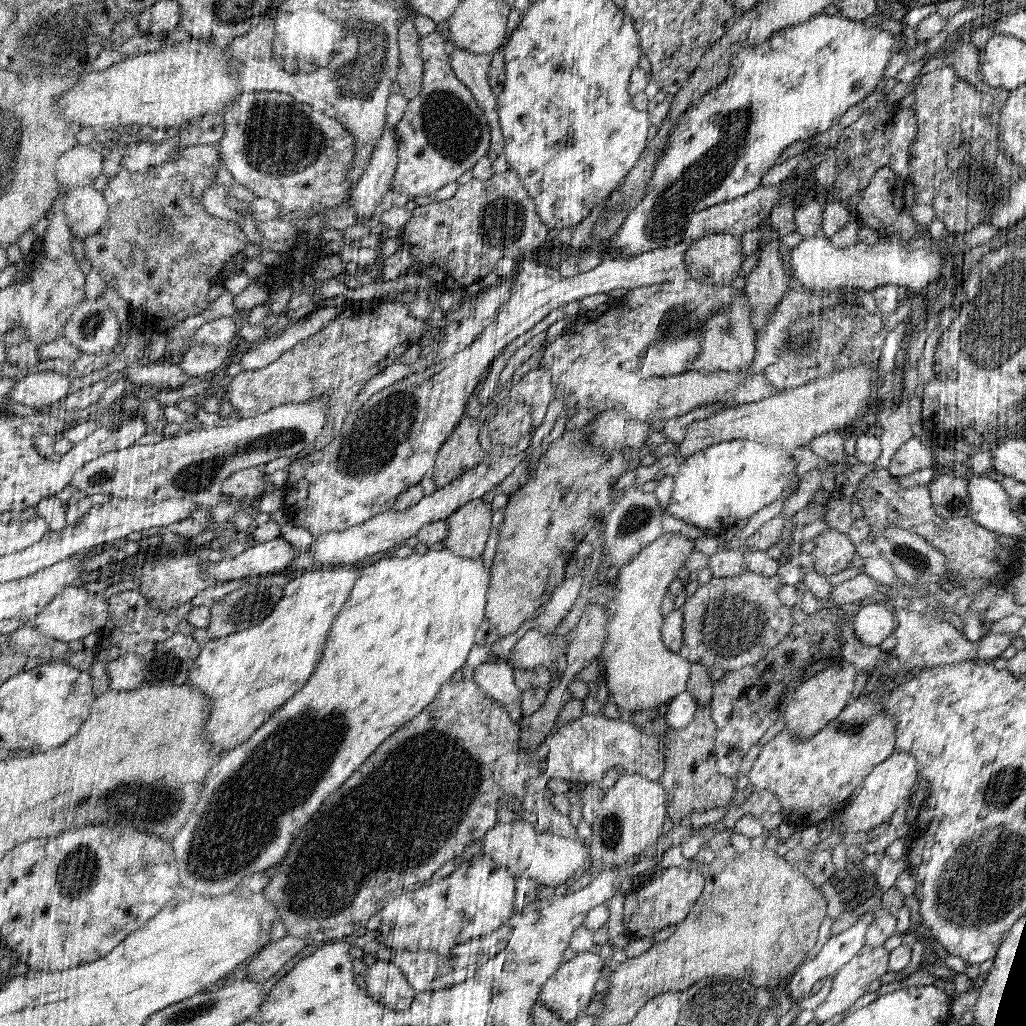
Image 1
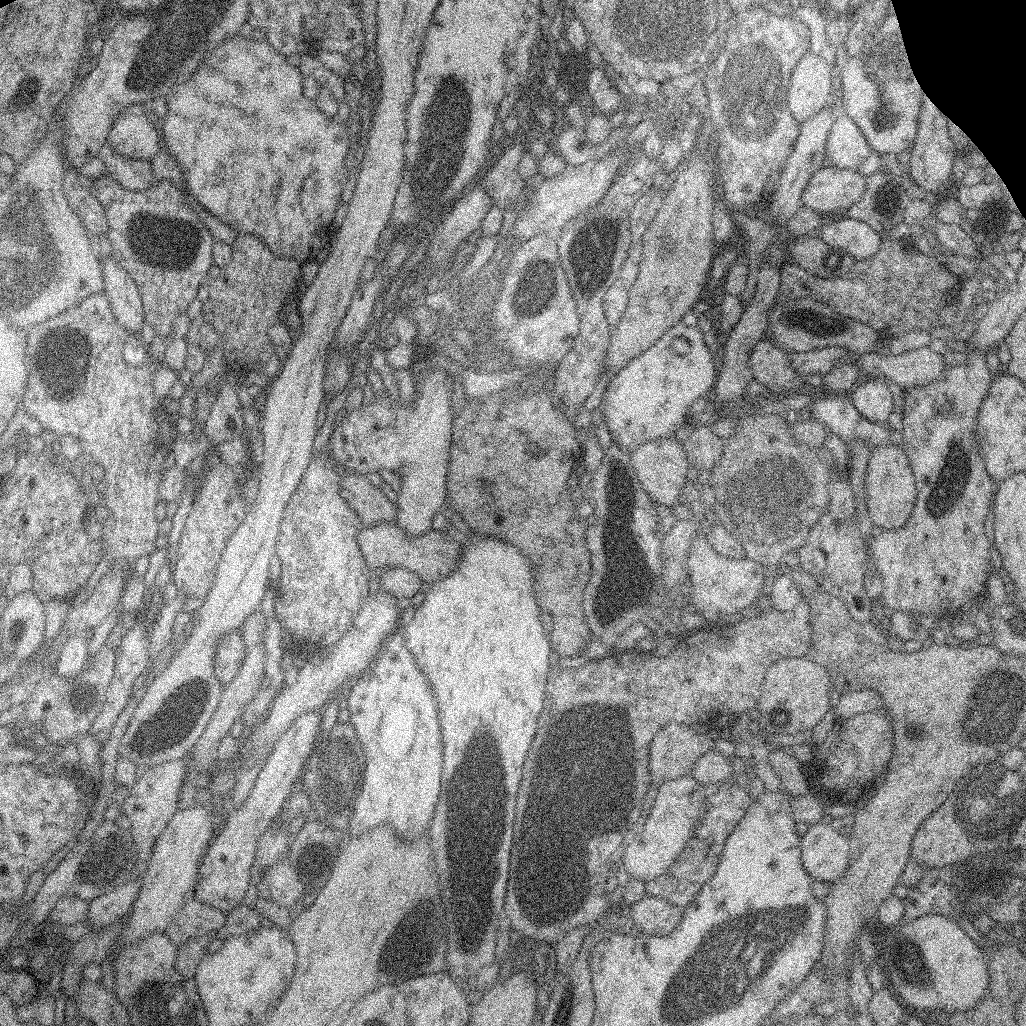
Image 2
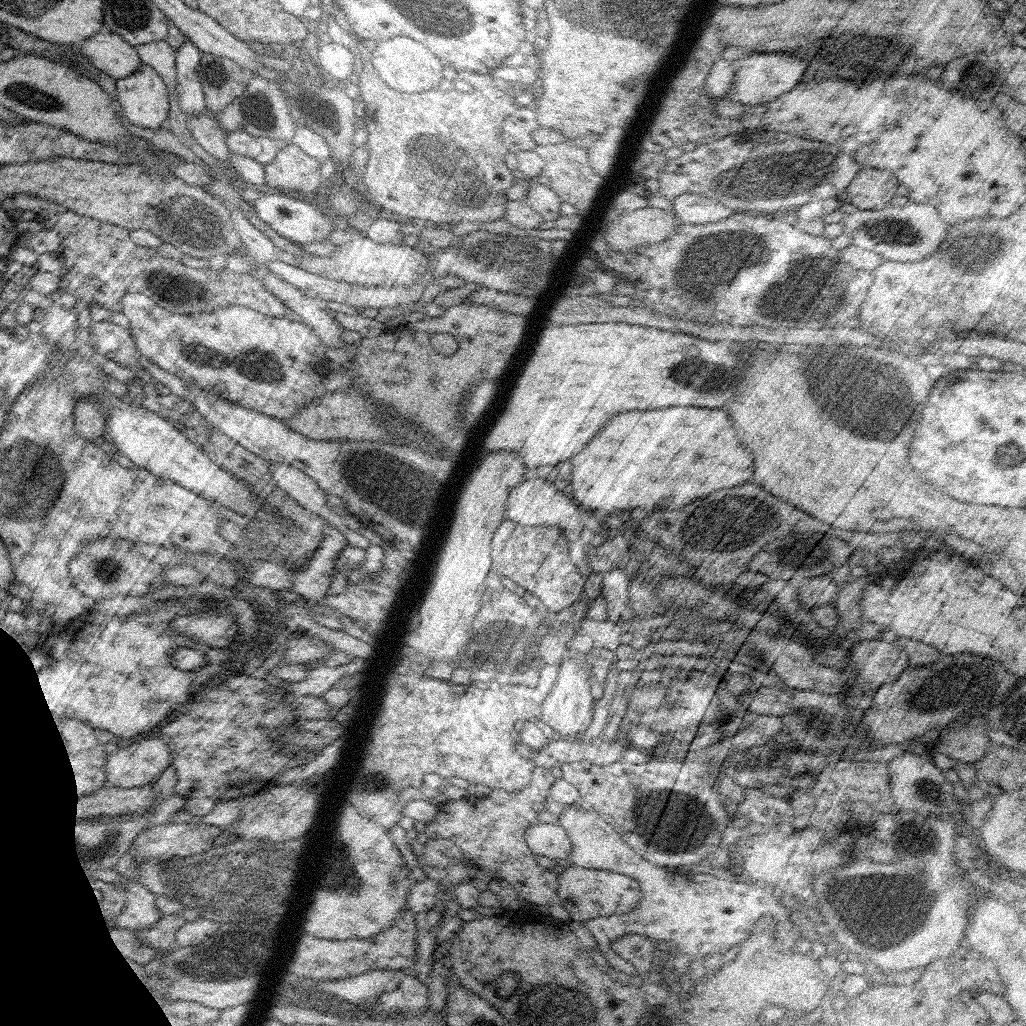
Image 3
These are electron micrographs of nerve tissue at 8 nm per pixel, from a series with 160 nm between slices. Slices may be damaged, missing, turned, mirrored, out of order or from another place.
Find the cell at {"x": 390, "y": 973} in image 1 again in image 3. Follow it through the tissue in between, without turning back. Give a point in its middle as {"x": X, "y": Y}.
{"x": 873, "y": 189}

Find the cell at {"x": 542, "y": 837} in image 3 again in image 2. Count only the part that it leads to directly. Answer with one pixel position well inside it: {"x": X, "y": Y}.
{"x": 22, "y": 626}

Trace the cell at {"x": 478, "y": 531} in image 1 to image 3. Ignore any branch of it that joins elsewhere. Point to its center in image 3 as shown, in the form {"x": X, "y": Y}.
{"x": 456, "y": 574}

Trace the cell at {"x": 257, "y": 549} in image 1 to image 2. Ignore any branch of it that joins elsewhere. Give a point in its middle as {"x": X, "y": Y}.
{"x": 222, "y": 879}

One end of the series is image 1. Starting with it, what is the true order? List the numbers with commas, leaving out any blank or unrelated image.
1, 2, 3

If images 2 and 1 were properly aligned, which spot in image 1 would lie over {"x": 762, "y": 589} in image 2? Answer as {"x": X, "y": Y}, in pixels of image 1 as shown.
{"x": 667, "y": 694}

